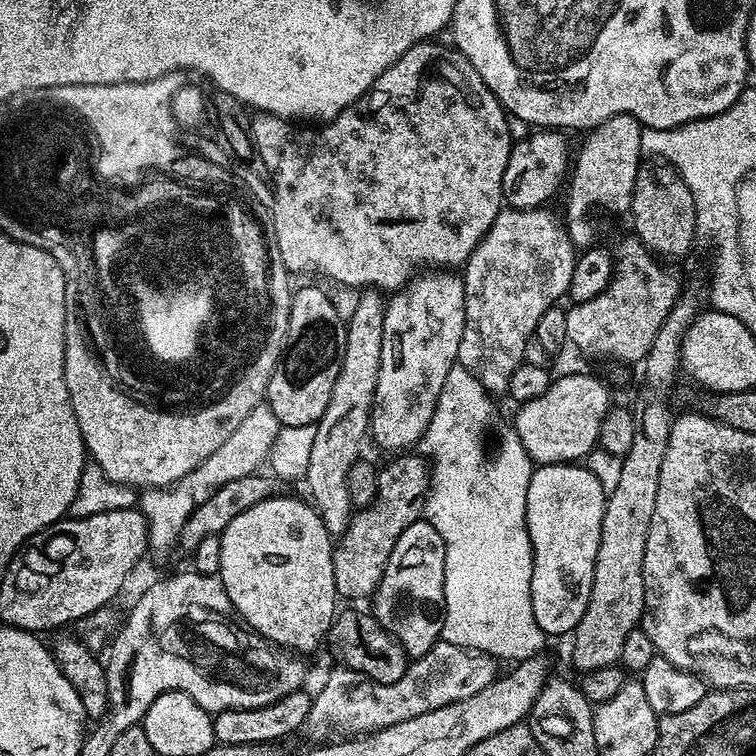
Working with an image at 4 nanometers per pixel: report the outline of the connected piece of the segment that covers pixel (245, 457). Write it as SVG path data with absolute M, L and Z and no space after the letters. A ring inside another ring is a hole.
M266 402L258 403L234 430L231 439L209 457L206 467L196 468L171 487L147 489L139 497L138 507L148 520L148 543L151 551L168 552L172 547L175 549L190 514L215 488L220 488L231 480L257 475L269 463L271 448L281 429L282 425L274 410L270 410Z

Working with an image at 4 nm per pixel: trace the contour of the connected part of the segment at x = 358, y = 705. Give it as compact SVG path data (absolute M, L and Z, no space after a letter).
M439 639L436 645L424 656L417 656L409 663L408 668L402 674L400 681L393 684L380 684L368 676L361 676L358 672L351 672L349 668L336 666L336 669L328 676L328 681L320 688L320 693L315 693L312 709L308 715L306 725L308 736L312 742L320 742L325 739L328 731L336 731L336 734L367 734L377 732L383 728L394 726L398 722L406 722L408 719L421 715L424 712L438 710L439 707L449 706L450 703L458 702L460 699L469 698L477 694L483 687L490 686L498 676L497 661L485 652L474 652L470 648L454 646L444 639Z

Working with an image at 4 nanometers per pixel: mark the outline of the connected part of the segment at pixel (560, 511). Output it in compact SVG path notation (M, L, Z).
M576 462L533 467L530 486L526 490L526 522L528 537L532 543L530 592L538 626L549 637L567 637L575 633L578 622L582 622L582 614L586 614L590 590L594 586L594 566L598 558L605 503L606 495L602 485L588 467Z

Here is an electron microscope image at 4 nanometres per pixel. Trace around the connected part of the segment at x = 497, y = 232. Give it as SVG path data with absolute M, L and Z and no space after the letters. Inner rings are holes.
M544 206L539 208L505 207L494 218L490 230L484 235L482 242L470 254L467 264L463 265L462 268L462 279L464 282L464 329L462 330L462 342L458 346L456 359L459 367L470 370L470 374L474 374L474 378L478 378L478 382L482 382L482 386L490 394L497 394L496 392L501 392L501 394L507 393L514 370L518 370L518 366L525 363L526 356L524 356L524 351L528 348L528 340L530 344L530 341L536 335L538 318L542 318L542 314L546 314L546 310L559 301L556 299L560 295L563 297L567 293L570 286L570 278L574 278L574 266L576 265L578 249L572 245L572 239L568 237L567 227L562 223L561 217L559 220L554 213L547 212L548 210Z

